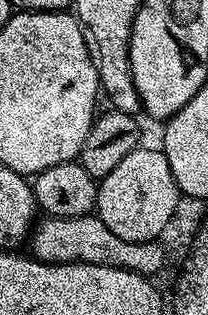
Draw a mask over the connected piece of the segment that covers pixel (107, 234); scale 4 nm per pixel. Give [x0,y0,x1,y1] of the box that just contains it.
[28,215,166,278]

